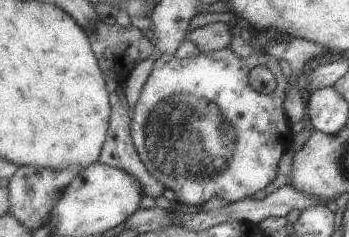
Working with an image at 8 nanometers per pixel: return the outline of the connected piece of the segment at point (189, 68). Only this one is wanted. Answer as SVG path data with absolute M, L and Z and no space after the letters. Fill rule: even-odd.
M231 48L181 59L164 53L155 60L135 105L130 125L133 145L147 171L176 193L178 203L201 206L213 197L233 203L251 197L259 189L271 189L278 184L277 164L291 147L294 135L283 109L287 81L279 60L258 50L247 59L239 59ZM260 64L273 73L277 82L270 94L263 94L249 84L249 71Z

